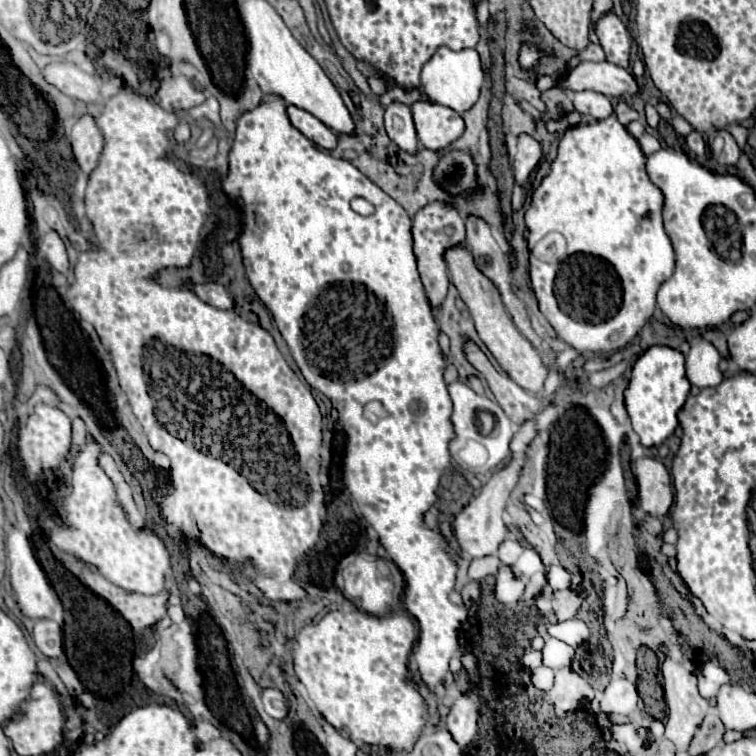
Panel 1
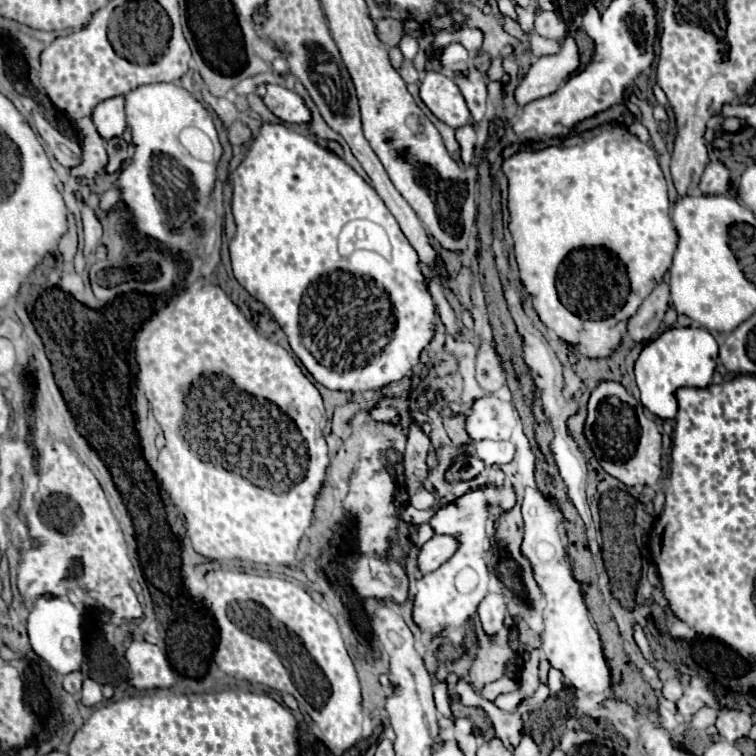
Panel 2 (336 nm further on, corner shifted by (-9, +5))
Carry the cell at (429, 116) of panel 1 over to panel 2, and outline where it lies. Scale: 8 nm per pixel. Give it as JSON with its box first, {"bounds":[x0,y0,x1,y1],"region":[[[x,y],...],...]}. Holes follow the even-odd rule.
{"bounds":[420,71,470,129],"region":[[[428,71],[420,83],[420,97],[428,109],[452,129],[470,121],[466,101],[452,77],[440,71]]]}

